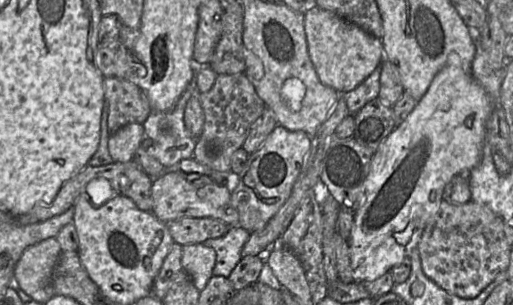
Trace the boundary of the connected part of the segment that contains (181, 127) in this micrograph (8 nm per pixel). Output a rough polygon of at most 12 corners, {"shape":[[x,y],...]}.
{"shape":[[195,74],[172,110],[152,110],[143,123],[146,150],[167,171],[193,157],[197,138],[185,126]]}

